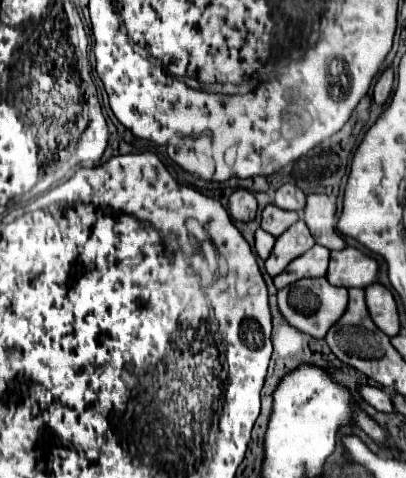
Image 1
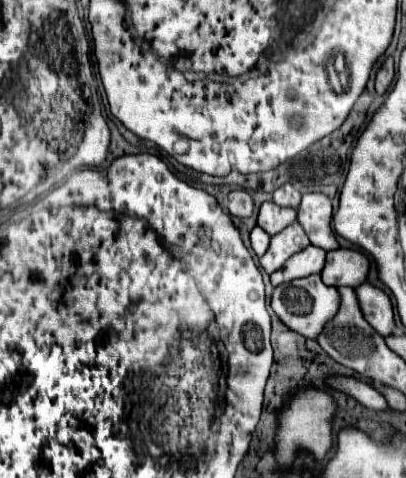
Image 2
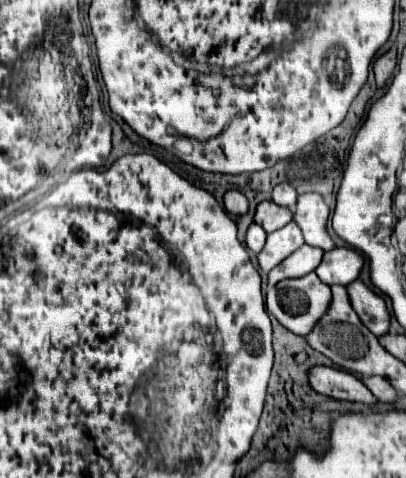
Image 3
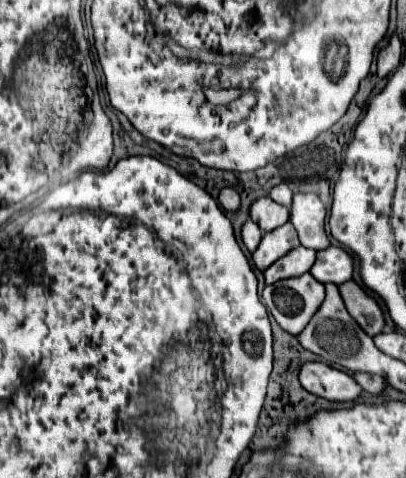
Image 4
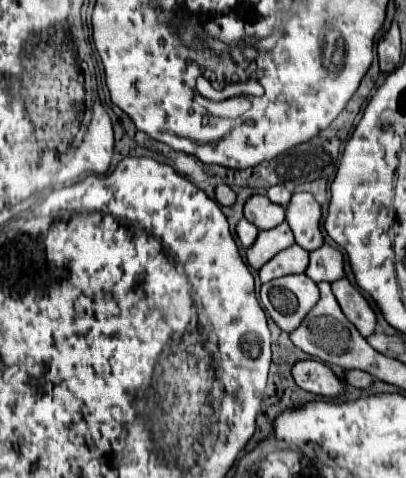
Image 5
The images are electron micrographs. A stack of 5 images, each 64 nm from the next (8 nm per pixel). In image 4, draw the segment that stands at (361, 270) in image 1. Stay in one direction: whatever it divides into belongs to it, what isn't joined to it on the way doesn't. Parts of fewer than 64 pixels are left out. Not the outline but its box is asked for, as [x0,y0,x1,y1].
[312,246,354,284]

